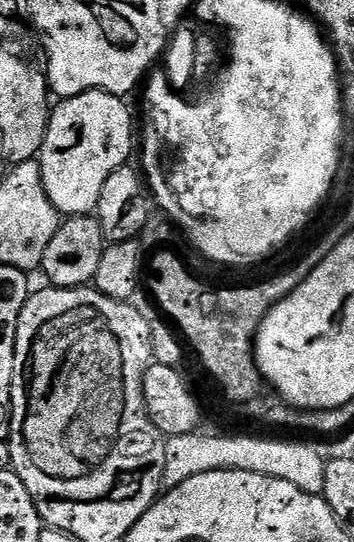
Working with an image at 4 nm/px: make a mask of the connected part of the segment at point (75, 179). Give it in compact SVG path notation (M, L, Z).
M87 90L73 98L57 101L51 107L38 161L46 196L62 216L95 215L106 180L110 180L118 168L129 165L131 158L128 157L132 154L132 114L124 102L127 101L118 94L105 90Z

